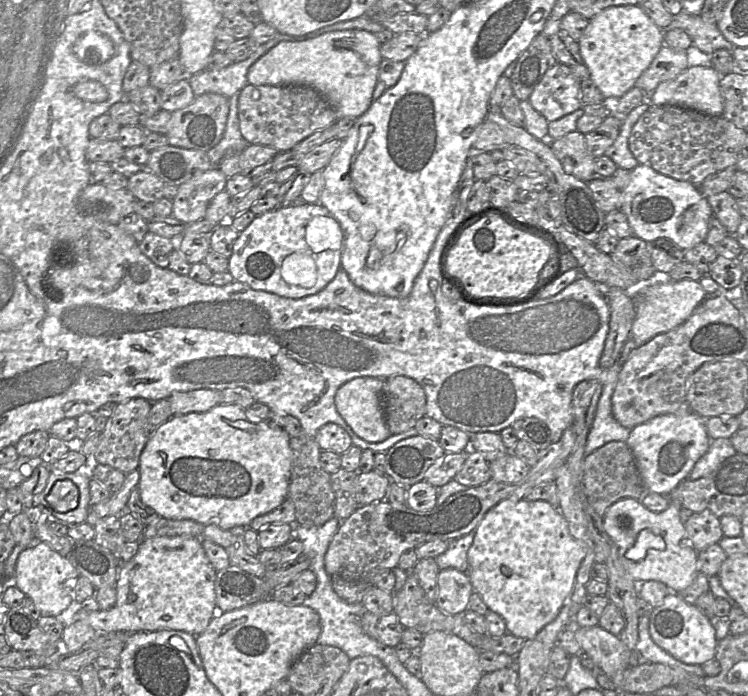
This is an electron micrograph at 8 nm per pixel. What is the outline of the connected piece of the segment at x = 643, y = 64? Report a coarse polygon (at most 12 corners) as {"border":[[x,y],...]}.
{"border":[[639,5],[608,7],[578,40],[608,101],[635,86],[664,44]]}

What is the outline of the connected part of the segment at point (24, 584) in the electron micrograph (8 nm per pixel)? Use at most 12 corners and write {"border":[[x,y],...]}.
{"border":[[46,543],[19,556],[16,586],[44,616],[74,607],[78,572]]}

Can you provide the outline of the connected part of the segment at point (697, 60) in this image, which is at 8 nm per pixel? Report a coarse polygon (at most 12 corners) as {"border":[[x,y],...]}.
{"border":[[694,52],[691,65],[660,83],[651,105],[722,115],[721,74]]}

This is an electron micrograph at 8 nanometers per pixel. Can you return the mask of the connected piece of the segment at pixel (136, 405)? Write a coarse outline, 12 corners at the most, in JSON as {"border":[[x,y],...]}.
{"border":[[152,402],[118,403],[94,452],[98,464],[137,470]]}

